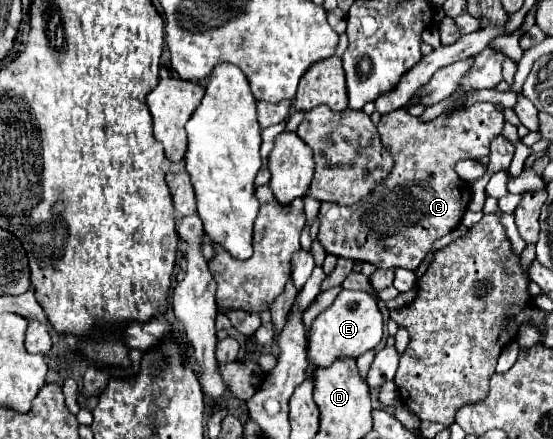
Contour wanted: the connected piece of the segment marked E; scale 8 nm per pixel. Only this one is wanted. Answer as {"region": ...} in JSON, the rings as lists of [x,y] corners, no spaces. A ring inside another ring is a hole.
{"region":[[[342,290],[334,304],[322,312],[314,324],[312,324],[312,334],[310,334],[310,358],[318,368],[330,366],[334,358],[344,358],[352,356],[358,358],[370,348],[376,348],[382,340],[382,328],[384,328],[384,318],[378,308],[378,300],[364,290]]]}

